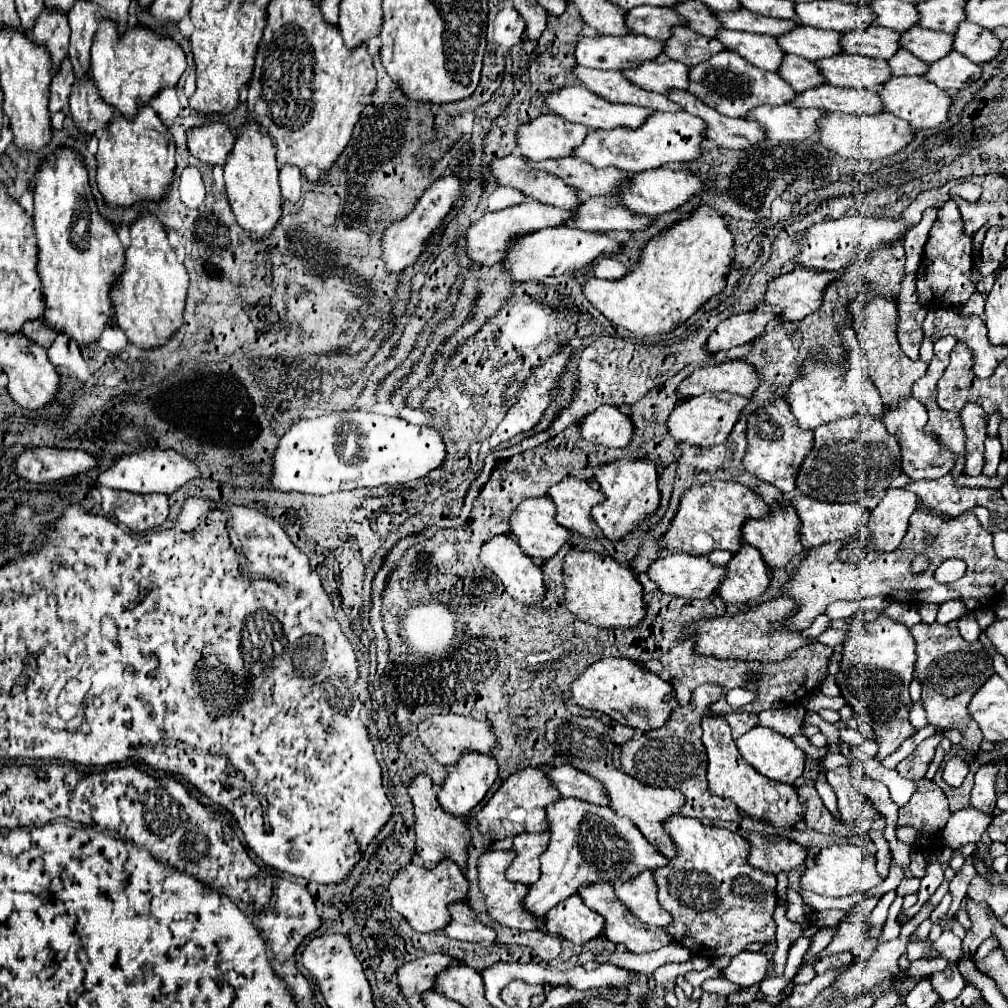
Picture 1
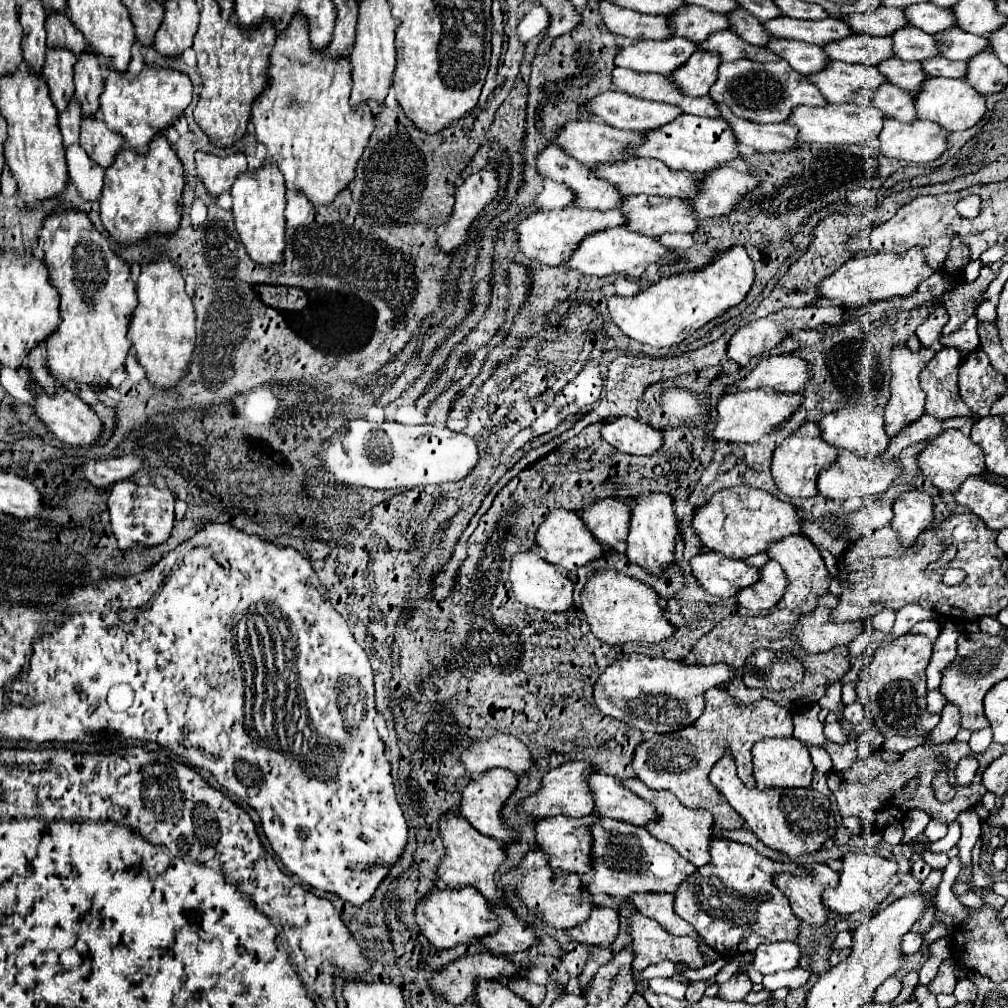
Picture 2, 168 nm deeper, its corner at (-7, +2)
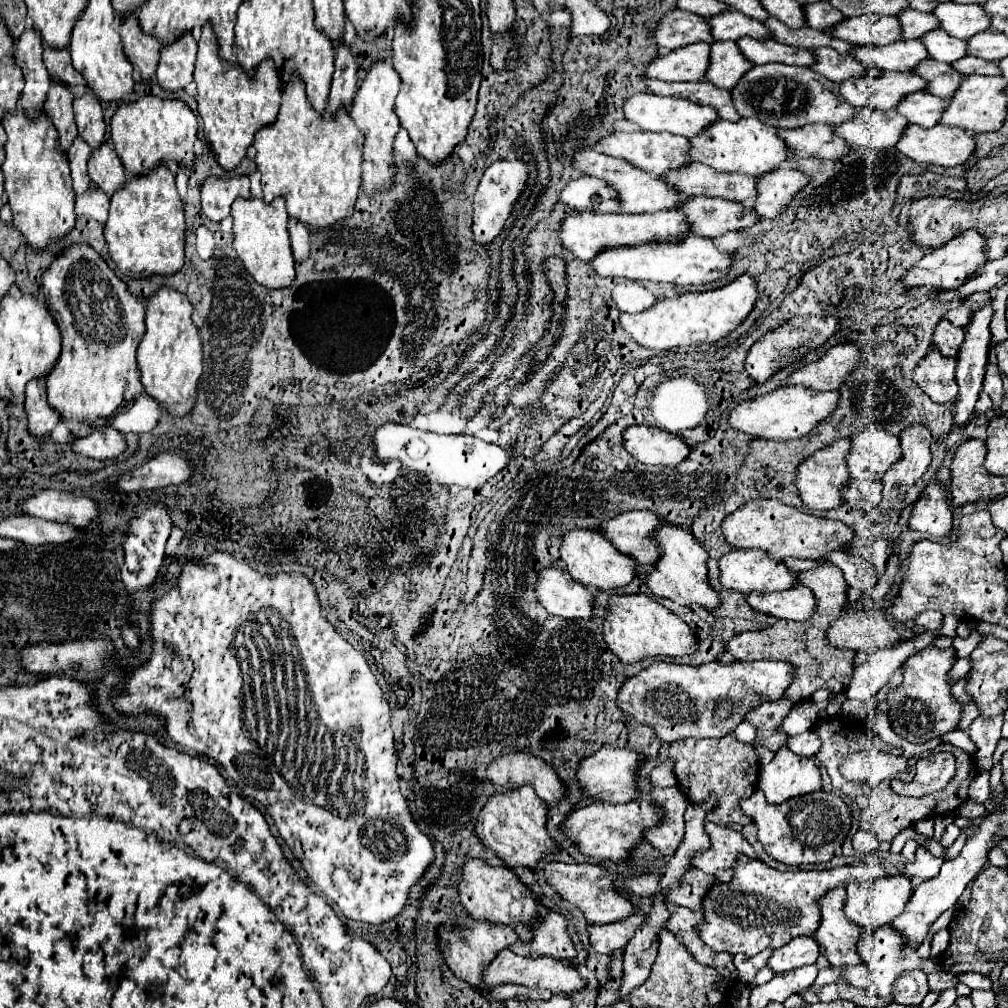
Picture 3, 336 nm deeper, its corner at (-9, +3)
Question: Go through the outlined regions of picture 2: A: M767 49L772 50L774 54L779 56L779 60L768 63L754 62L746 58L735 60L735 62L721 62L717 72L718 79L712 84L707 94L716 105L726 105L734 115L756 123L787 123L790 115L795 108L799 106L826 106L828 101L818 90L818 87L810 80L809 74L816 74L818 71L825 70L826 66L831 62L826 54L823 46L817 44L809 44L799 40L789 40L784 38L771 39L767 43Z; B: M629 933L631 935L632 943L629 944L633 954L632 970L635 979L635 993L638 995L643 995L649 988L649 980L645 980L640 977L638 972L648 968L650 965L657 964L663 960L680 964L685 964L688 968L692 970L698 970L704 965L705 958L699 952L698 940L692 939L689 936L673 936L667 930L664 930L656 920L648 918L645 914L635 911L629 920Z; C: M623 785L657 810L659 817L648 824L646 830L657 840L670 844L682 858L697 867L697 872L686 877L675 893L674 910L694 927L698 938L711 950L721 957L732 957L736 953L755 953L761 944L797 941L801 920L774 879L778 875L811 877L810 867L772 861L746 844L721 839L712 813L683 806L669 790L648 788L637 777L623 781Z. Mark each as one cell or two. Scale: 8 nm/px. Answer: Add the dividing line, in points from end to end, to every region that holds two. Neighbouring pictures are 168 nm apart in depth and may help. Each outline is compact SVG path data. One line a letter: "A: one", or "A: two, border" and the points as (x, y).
A: two, border (779, 59), (785, 59), (797, 71), (807, 77)
B: one
C: two, border (720, 839), (713, 838), (710, 841), (709, 861), (697, 867)

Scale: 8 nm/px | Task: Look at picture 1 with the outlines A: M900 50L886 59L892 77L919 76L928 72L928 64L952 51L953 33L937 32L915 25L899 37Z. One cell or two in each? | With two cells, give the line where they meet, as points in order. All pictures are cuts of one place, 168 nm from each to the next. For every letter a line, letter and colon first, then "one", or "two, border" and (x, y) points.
A: two, border (900, 48), (905, 47), (927, 64)

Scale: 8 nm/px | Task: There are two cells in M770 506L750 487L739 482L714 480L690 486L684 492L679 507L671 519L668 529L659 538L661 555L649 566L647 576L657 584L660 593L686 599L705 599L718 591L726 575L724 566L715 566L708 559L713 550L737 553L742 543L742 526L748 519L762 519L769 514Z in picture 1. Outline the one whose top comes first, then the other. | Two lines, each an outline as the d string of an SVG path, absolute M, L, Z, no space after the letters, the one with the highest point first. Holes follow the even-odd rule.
M714 480L690 486L684 492L668 529L659 538L661 554L684 553L709 557L713 550L737 553L742 543L742 526L748 519L762 519L770 506L750 487L739 482Z
M667 553L660 555L647 570L651 582L657 584L660 593L686 599L705 599L718 591L726 575L724 566L715 566L708 557L691 556L684 553Z

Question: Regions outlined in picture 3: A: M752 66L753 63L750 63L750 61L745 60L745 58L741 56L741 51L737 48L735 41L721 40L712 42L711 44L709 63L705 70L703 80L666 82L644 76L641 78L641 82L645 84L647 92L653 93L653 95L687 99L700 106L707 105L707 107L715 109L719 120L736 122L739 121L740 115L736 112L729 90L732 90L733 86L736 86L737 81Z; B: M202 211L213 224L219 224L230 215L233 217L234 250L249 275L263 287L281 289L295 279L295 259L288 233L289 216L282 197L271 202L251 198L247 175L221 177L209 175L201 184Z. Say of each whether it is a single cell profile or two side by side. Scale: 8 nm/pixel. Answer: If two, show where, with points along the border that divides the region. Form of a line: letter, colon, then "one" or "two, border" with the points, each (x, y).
A: two, border (702, 80), (707, 80), (719, 88), (728, 90)
B: two, border (250, 198), (238, 196), (231, 203), (231, 213)

